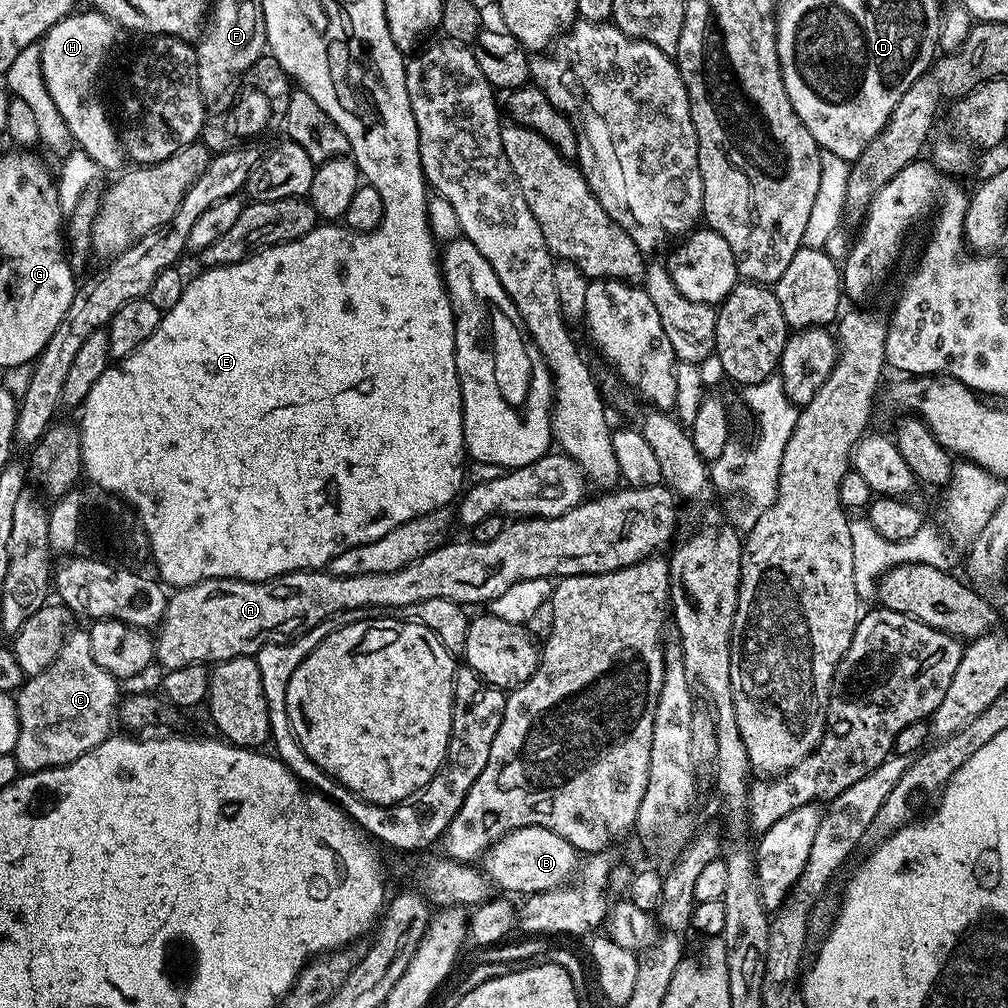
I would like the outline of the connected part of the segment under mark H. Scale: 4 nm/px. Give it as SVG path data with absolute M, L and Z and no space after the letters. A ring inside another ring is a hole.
M95 10L73 11L72 15L62 18L50 30L45 32L39 41L40 69L42 78L46 78L46 90L50 90L50 98L54 98L54 106L58 106L58 112L70 126L75 147L83 150L93 162L103 171L117 171L124 162L123 148L120 146L117 129L108 121L108 116L104 113L104 104L100 101L100 96L96 93L96 79L100 76L100 71L104 68L104 59L108 56L108 51L116 44L117 25L113 24L100 12Z

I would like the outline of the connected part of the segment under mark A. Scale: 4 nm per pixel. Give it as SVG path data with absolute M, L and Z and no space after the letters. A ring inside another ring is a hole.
M663 482L641 488L624 486L616 491L605 491L600 494L604 496L596 496L593 500L592 497L586 498L578 506L566 510L566 514L558 514L554 518L513 519L505 523L502 534L491 542L441 543L420 560L386 574L333 576L327 570L309 570L287 572L272 580L203 580L194 586L175 589L168 596L168 605L154 636L155 663L167 670L191 664L208 666L235 656L255 657L262 646L284 644L318 626L318 622L326 622L334 614L346 610L399 610L426 598L446 598L461 606L484 606L488 601L506 594L506 590L520 580L581 576L584 572L616 572L619 568L634 566L653 554L663 553L663 548L667 549L673 543L672 535L676 532L676 493Z

